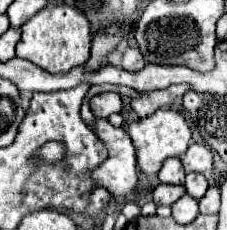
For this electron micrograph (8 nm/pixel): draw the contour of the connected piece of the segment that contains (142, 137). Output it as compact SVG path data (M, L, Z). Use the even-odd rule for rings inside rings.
M159 109L151 117L131 121L127 125L127 133L137 151L137 165L145 175L159 173L165 159L181 157L191 143L191 129L189 129L187 121L183 119L183 115L179 111L173 111L173 109Z

